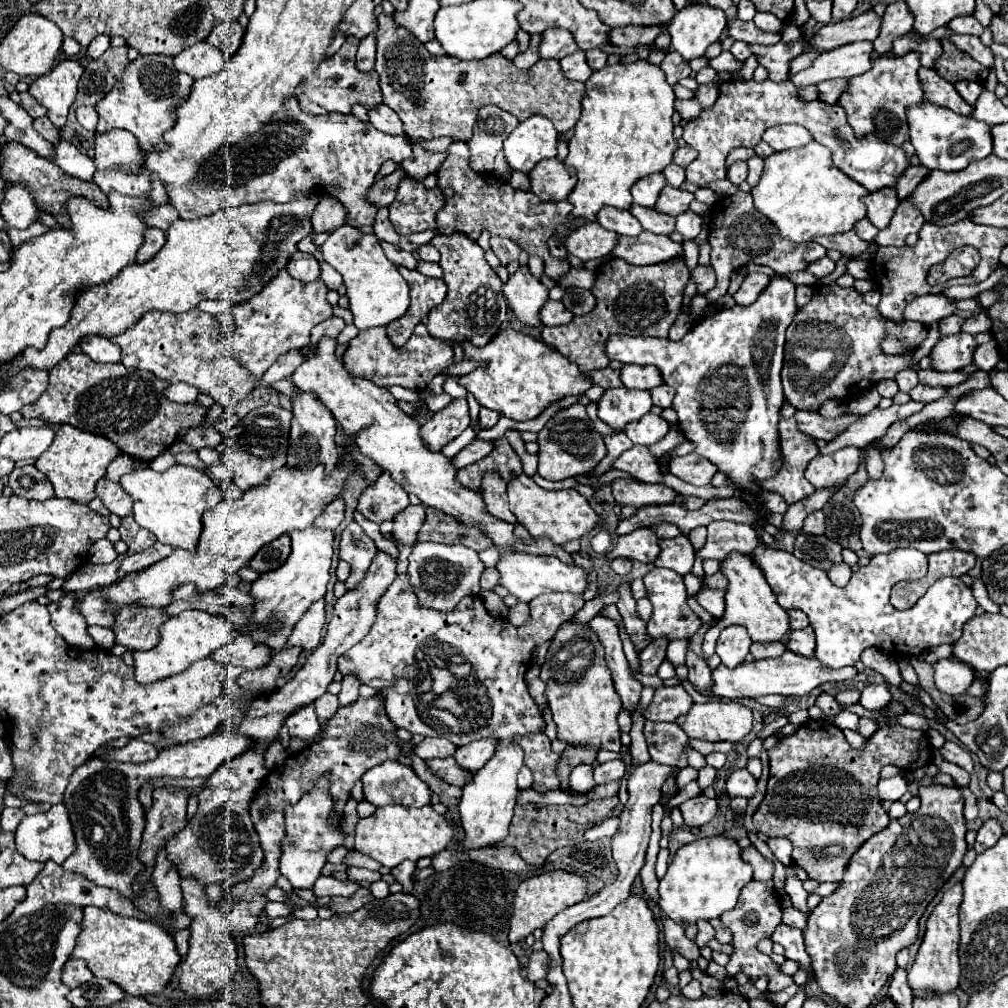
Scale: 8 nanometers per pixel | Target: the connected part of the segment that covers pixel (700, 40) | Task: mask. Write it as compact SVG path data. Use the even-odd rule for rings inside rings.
M688 5L676 13L668 31L672 35L672 49L686 61L702 57L706 49L716 43L726 25L726 15L710 5Z

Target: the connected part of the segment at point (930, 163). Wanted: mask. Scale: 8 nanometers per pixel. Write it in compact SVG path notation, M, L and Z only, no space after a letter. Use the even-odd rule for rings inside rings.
M924 101L920 107L908 109L908 125L910 125L910 143L914 145L920 163L928 169L958 171L968 167L968 163L972 163L974 159L984 159L992 153L990 125L980 123L972 117L956 115L950 109L932 105L928 101Z

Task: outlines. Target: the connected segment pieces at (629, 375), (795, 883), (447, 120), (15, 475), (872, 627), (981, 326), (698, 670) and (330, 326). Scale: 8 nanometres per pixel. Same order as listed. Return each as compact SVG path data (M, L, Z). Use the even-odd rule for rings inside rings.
M624 365L620 379L628 389L654 389L662 385L660 371L654 365Z
M792 865L786 867L786 885L784 885L784 891L788 893L788 897L792 899L792 905L794 905L796 909L808 911L808 907L806 907L806 897L808 897L808 893L804 891L802 881L796 877Z
M378 15L376 71L380 75L384 103L398 113L398 117L404 123L404 131L412 139L450 137L454 141L468 143L468 139L472 139L476 113L482 105L502 107L504 111L512 113L518 121L524 121L532 115L544 115L554 123L558 133L572 129L576 125L576 119L580 119L580 99L584 95L584 83L566 79L556 59L540 59L534 67L522 71L502 53L492 53L482 61L460 61L448 55L432 55L424 49L424 45L412 33L404 31L404 27L396 27L392 23L392 15Z
M34 465L16 467L10 473L10 487L14 489L14 495L24 499L44 501L54 497L54 485Z
M760 517L754 525L758 533L758 547L750 553L750 559L764 573L782 609L800 609L810 617L810 623L816 631L814 657L824 667L842 669L846 665L856 665L866 647L882 647L886 653L914 657L924 649L942 643L952 645L962 637L964 623L976 615L978 603L972 595L972 589L956 577L950 577L944 583L934 583L926 595L906 611L898 611L890 605L888 597L894 583L904 579L920 579L926 575L926 555L916 549L896 549L886 555L872 557L870 563L860 567L852 575L850 583L842 589L828 579L826 571L812 567L786 551L766 547L760 537L764 523L766 517Z
M980 311L978 315L974 315L974 317L970 317L970 319L964 321L962 333L970 333L970 335L974 335L974 333L984 333L984 331L990 331L990 325L992 325L992 323L988 321L986 311Z
M688 649L686 653L686 665L690 669L690 675L688 675L688 681L706 697L710 699L708 695L712 693L712 671L710 667L706 665L706 661L702 657L698 657L694 651Z
M330 317L330 319L324 319L322 323L318 323L314 329L312 329L312 343L316 343L320 337L328 335L328 337L338 337L338 333L344 329L344 319L340 317Z

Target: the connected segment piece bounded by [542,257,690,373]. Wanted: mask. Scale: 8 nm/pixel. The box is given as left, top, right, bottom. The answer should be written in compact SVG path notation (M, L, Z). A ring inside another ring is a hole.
M610 257L596 269L596 285L592 289L596 295L594 311L582 317L574 317L568 325L544 327L542 341L562 353L568 361L576 363L584 373L604 369L608 365L608 357L604 355L604 341L608 335L622 333L632 337L668 337L668 329L680 313L682 291L688 279L690 271L684 263L684 257L654 263L648 267L636 267L622 259Z

